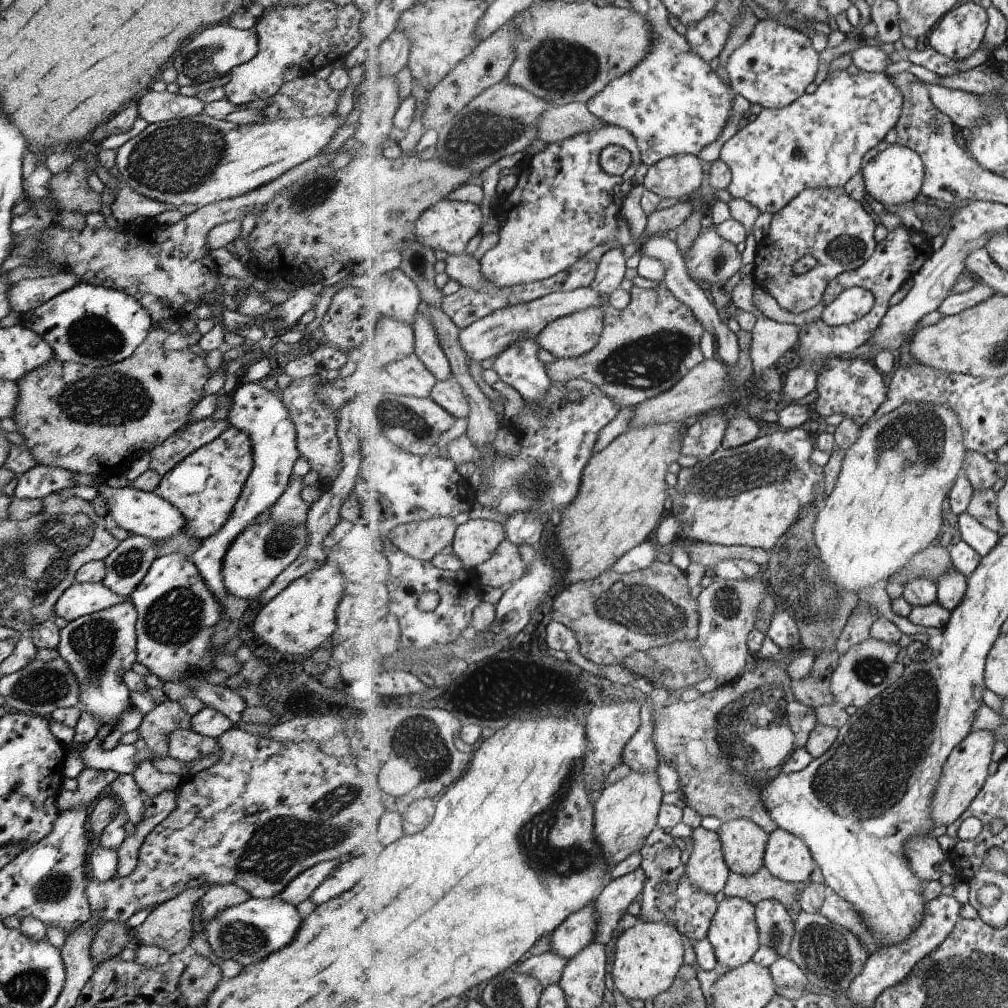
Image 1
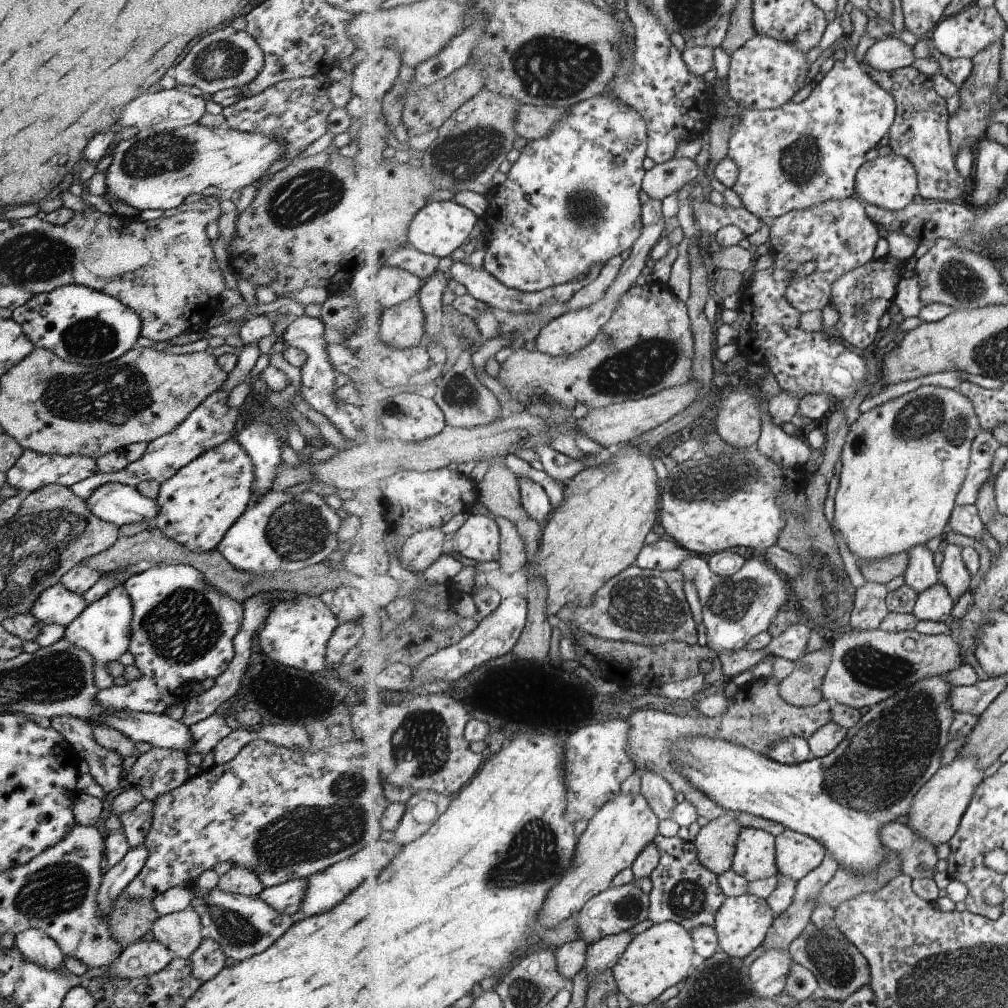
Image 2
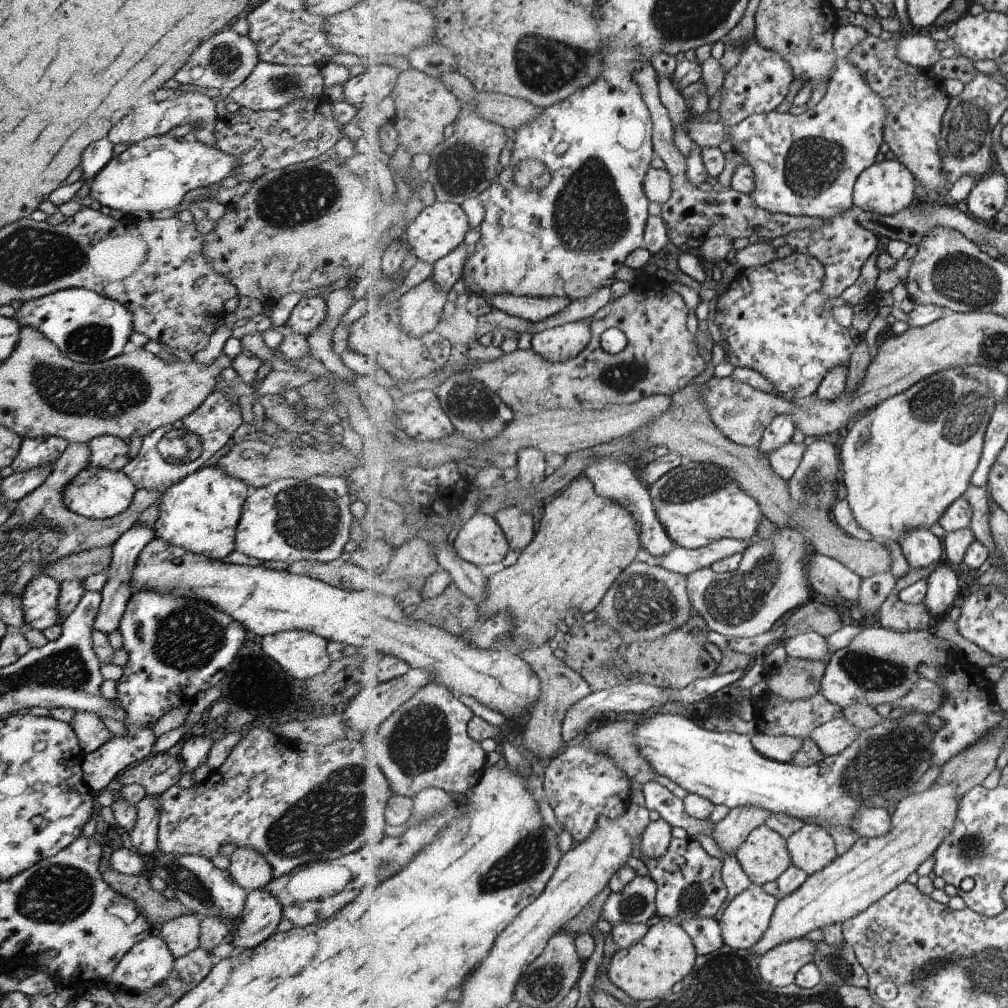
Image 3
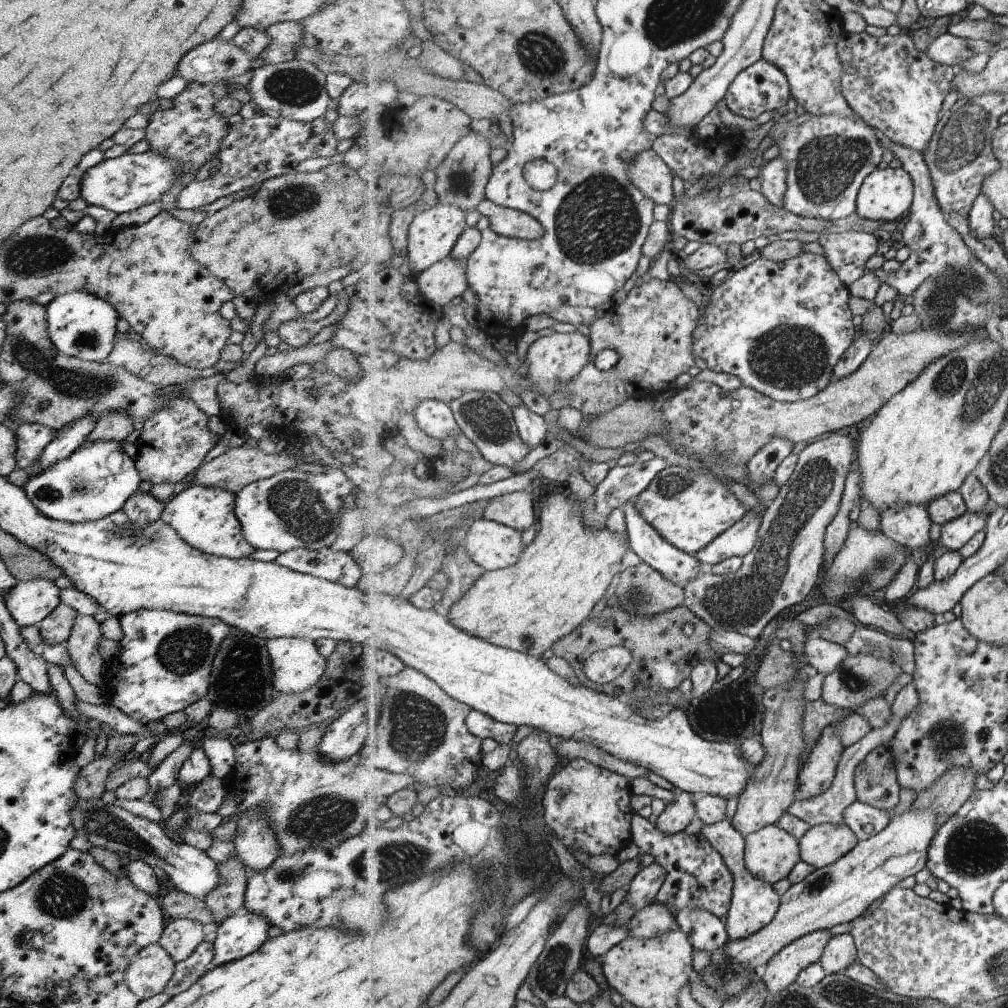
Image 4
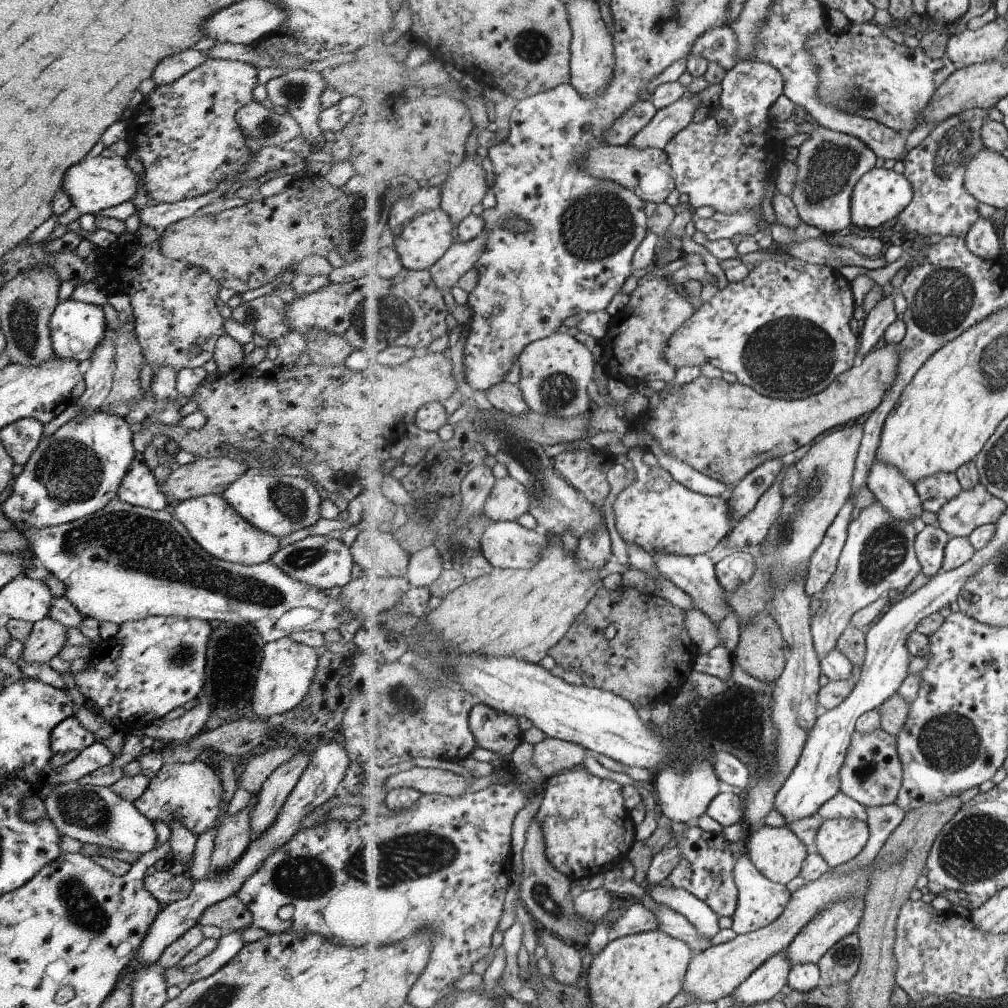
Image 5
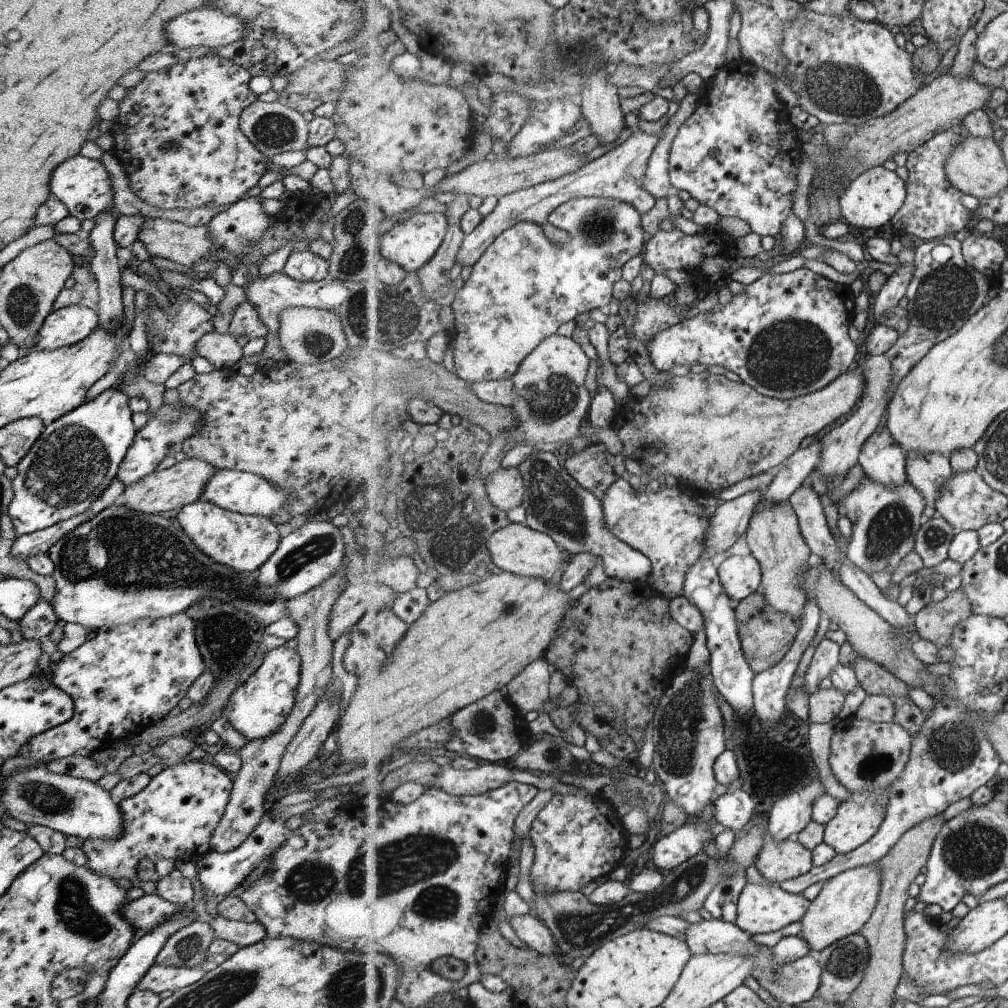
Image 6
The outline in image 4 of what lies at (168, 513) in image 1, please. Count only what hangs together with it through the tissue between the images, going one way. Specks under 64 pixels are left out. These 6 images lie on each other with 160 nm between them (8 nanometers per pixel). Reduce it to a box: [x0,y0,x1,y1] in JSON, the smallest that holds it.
[21,440,140,523]

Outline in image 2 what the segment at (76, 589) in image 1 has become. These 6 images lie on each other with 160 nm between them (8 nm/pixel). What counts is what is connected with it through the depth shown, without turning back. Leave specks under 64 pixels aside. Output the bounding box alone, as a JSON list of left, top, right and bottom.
[28,583,86,627]

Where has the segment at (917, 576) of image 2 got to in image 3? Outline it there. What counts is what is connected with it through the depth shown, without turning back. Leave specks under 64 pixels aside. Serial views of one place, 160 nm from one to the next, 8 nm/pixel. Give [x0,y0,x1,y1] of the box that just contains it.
[901,528,943,568]

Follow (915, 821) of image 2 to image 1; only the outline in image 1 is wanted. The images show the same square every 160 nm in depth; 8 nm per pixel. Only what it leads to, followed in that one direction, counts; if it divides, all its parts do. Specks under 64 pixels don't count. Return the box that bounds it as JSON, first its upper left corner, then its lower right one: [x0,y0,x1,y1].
[933,730,997,831]

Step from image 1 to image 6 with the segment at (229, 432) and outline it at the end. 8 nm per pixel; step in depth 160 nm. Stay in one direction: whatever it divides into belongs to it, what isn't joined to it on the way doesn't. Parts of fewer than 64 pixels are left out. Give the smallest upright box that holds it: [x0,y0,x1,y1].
[173,500,280,572]

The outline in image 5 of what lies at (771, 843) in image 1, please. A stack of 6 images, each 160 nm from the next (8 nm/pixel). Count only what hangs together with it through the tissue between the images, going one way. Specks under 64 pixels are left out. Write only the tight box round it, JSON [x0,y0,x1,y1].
[815,818,869,868]

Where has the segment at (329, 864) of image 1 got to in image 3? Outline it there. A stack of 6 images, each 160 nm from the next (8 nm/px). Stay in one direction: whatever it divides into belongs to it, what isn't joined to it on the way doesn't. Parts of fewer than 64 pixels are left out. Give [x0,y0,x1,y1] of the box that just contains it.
[230,889,282,953]

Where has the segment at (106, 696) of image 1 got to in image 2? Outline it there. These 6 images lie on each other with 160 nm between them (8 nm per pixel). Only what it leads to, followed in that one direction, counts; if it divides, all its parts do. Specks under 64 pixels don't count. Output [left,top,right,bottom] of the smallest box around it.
[63,584,132,689]

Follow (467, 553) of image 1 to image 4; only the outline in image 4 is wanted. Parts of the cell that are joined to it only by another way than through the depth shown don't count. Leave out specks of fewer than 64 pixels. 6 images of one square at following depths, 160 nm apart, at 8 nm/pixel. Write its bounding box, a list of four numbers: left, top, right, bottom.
[464,518,528,571]

